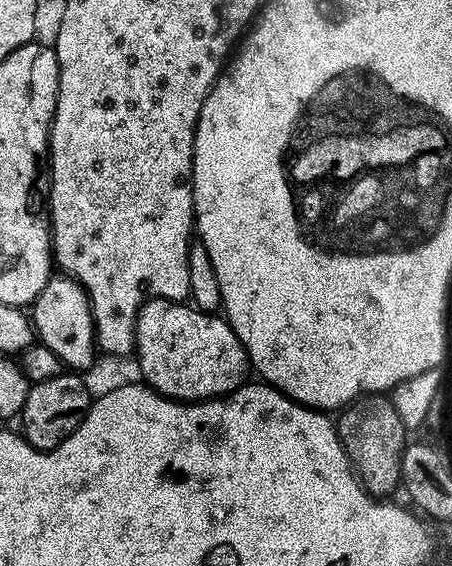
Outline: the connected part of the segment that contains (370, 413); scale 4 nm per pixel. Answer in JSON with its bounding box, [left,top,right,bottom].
[339,393,409,498]

